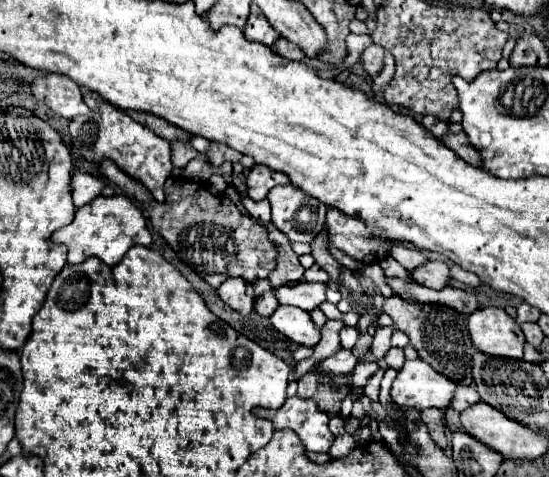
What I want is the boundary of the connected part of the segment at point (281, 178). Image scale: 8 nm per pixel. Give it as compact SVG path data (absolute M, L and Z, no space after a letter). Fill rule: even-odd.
M256 164L248 174L248 196L254 202L260 202L268 196L268 190L278 184L288 184L288 176L276 170L268 170L266 166Z

